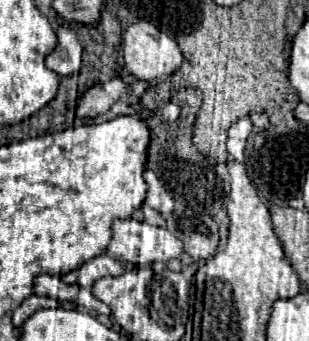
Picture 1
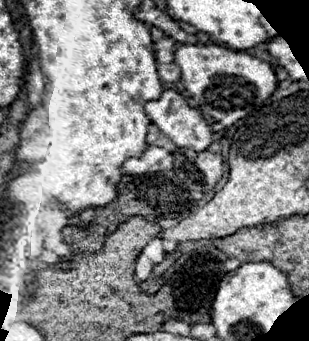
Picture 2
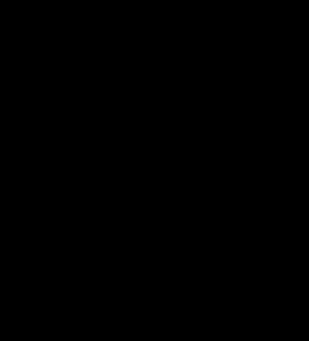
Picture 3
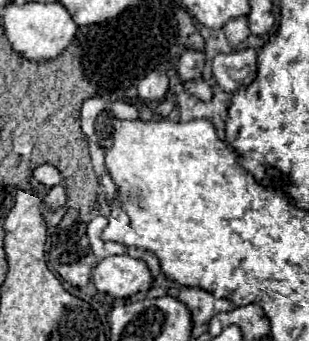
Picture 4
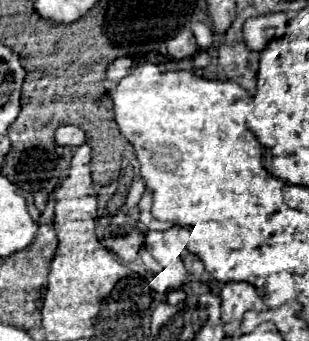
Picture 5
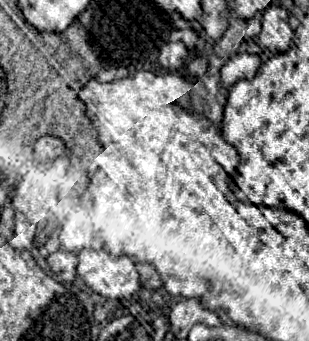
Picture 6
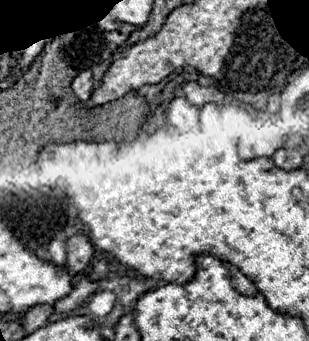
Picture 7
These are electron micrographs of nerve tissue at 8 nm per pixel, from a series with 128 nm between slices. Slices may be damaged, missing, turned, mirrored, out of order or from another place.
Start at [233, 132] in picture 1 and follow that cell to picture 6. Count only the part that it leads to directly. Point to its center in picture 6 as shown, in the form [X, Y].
[49, 148]

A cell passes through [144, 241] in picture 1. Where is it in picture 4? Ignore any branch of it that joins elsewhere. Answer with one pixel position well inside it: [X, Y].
[120, 276]

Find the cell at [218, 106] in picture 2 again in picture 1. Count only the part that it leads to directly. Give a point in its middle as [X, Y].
[153, 308]

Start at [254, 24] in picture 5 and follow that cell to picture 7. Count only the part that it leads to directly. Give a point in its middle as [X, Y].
[127, 333]

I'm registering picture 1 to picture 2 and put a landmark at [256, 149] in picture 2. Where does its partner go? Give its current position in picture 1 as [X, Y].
[224, 292]

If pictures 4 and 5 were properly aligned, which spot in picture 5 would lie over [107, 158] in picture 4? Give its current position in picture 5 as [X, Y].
[139, 116]

